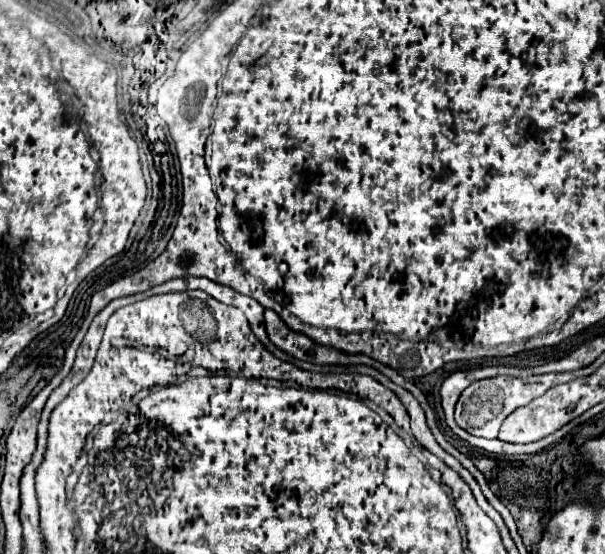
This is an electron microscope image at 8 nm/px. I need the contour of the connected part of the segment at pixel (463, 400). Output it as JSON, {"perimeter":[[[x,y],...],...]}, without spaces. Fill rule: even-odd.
{"perimeter":[[[551,372],[551,374],[541,374],[539,378],[505,378],[505,376],[495,376],[495,378],[483,378],[477,380],[475,384],[467,386],[463,390],[463,396],[457,402],[455,408],[455,422],[467,430],[473,436],[483,436],[483,438],[497,438],[499,428],[503,420],[517,410],[519,406],[529,404],[533,398],[545,394],[551,386],[567,382],[567,372]],[[501,414],[501,418],[497,418]]]}

